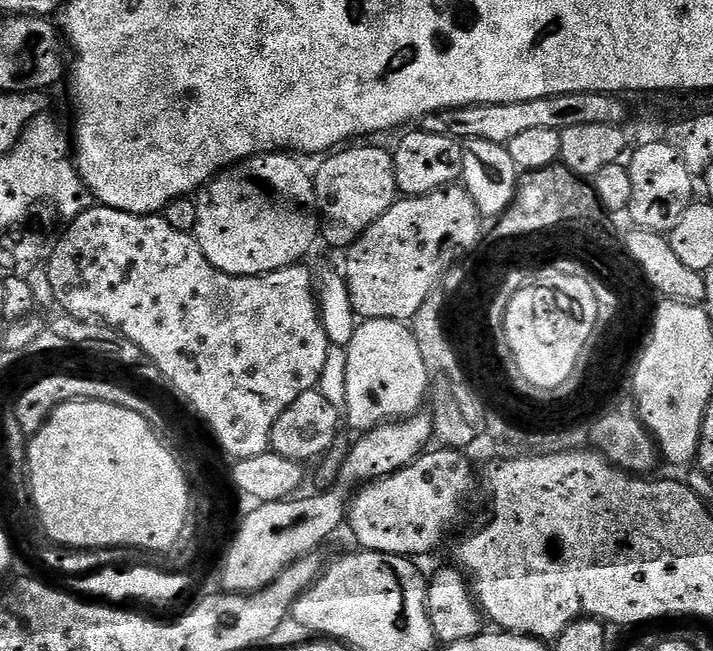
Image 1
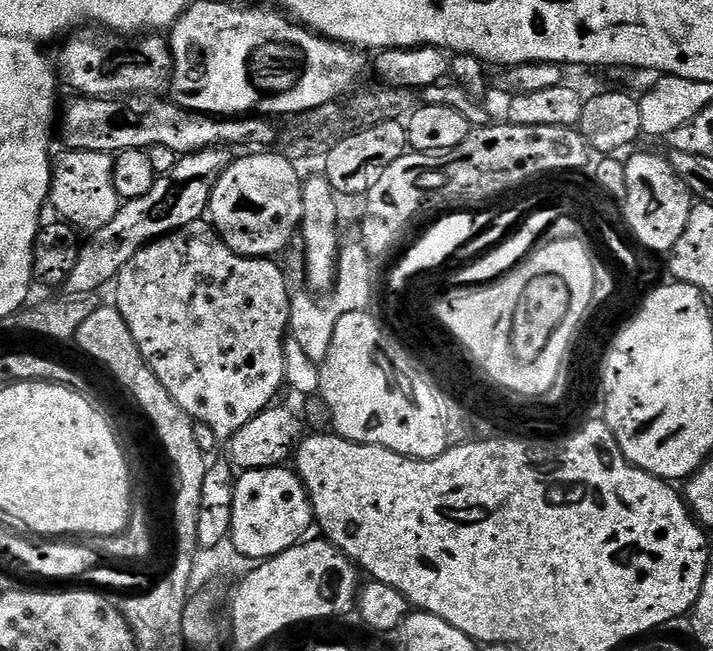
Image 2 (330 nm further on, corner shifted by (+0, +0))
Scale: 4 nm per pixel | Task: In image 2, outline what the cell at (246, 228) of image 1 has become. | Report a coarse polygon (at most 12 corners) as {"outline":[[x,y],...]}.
{"outline":[[260,150],[214,186],[212,227],[240,256],[272,258],[300,231],[297,165]]}

